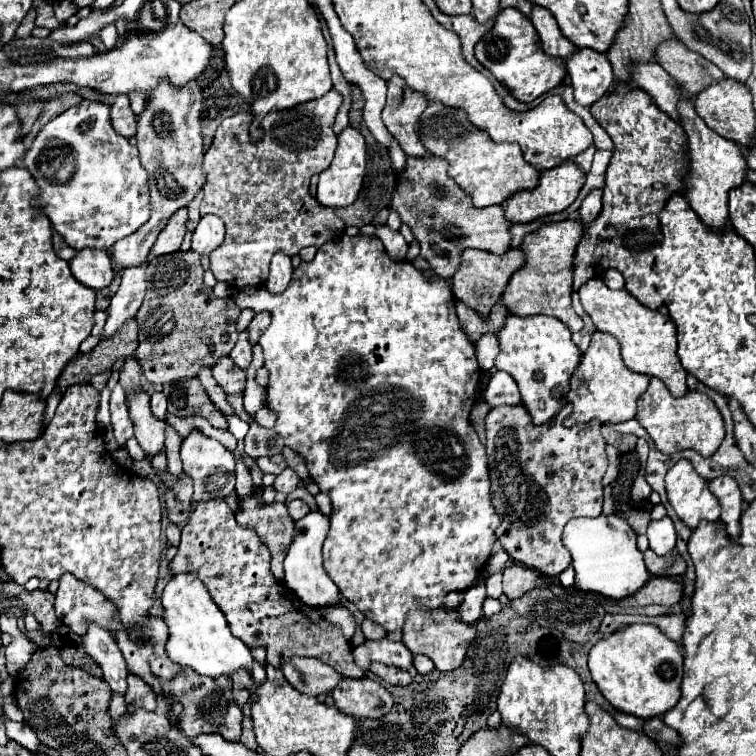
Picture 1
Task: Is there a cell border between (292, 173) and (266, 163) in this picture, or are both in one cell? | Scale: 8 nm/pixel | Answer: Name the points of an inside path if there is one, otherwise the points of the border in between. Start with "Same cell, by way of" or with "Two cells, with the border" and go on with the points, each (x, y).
Same cell, by way of (279, 167)

